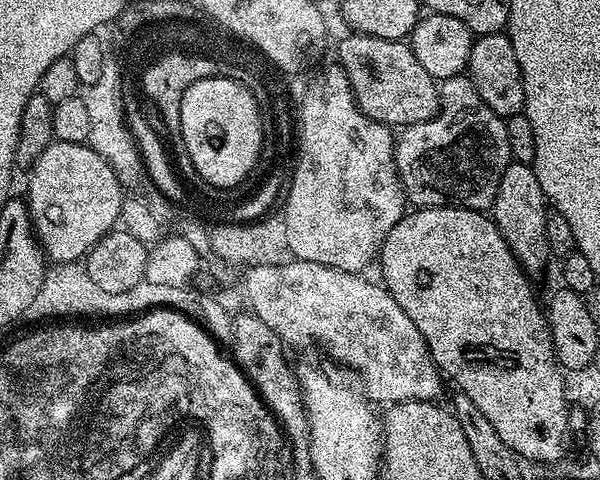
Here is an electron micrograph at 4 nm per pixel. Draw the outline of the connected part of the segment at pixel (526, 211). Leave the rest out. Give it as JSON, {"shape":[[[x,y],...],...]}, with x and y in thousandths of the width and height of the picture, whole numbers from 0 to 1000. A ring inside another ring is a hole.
{"shape":[[[883,342],[845,344],[842,363],[835,363],[835,388],[828,388],[828,413],[822,427],[822,456],[835,479],[843,504],[857,521],[872,565],[893,571],[922,542],[912,485],[912,452],[915,419],[902,396],[902,379],[895,371],[890,348]]]}

